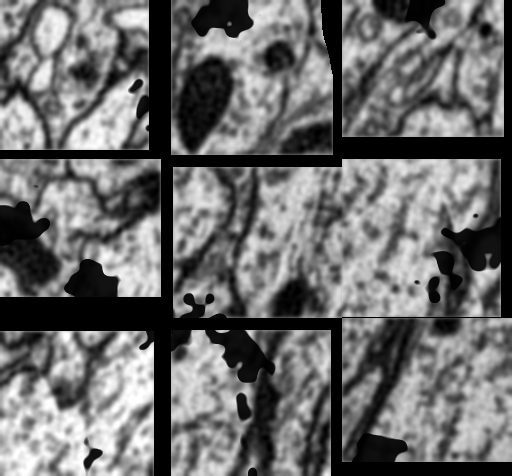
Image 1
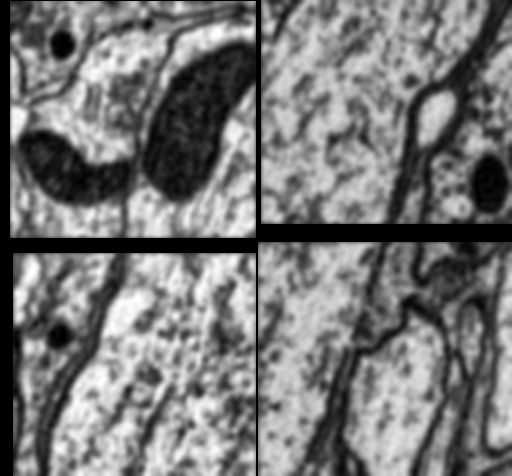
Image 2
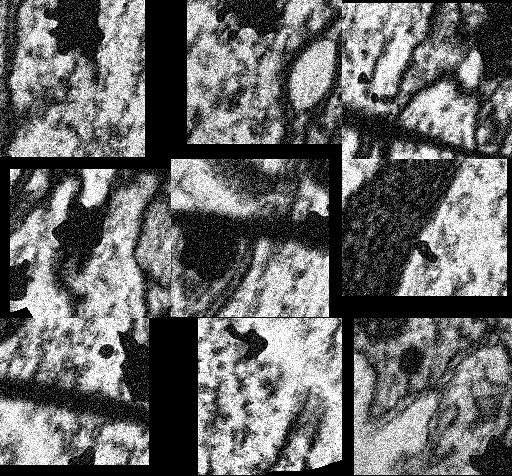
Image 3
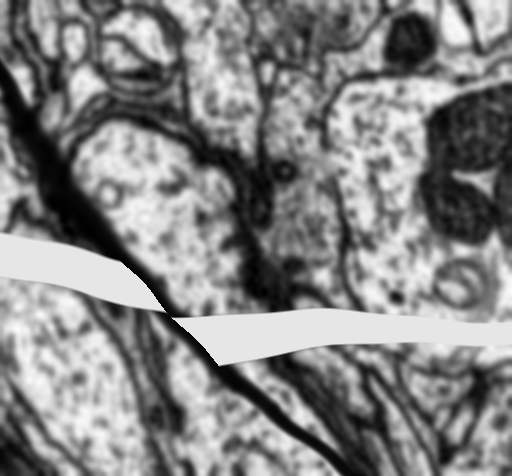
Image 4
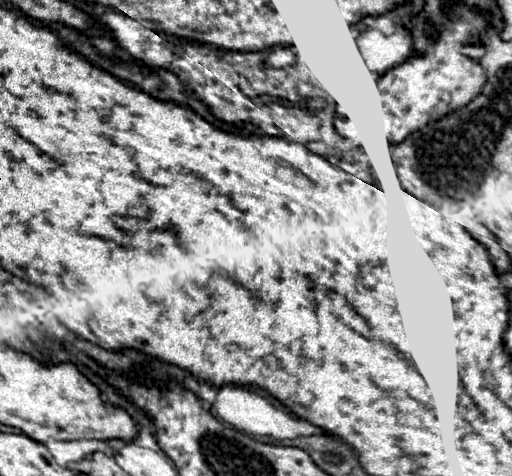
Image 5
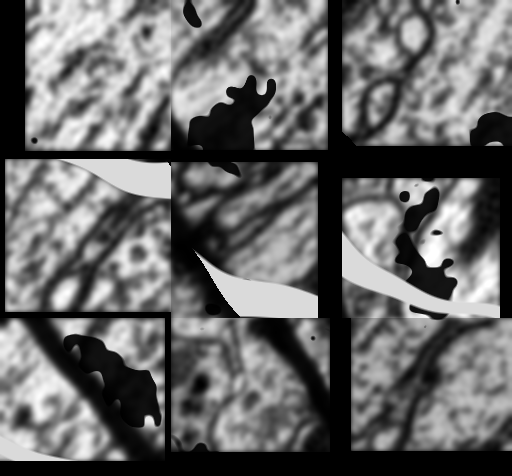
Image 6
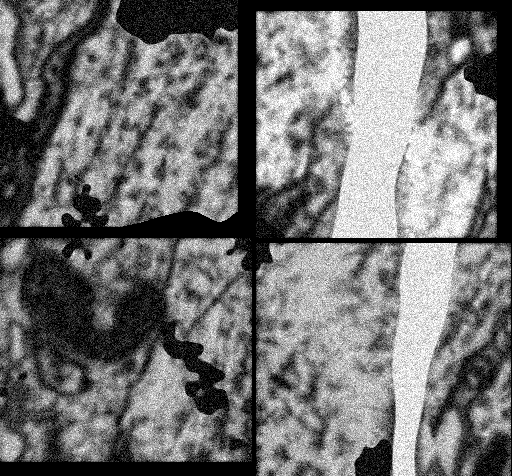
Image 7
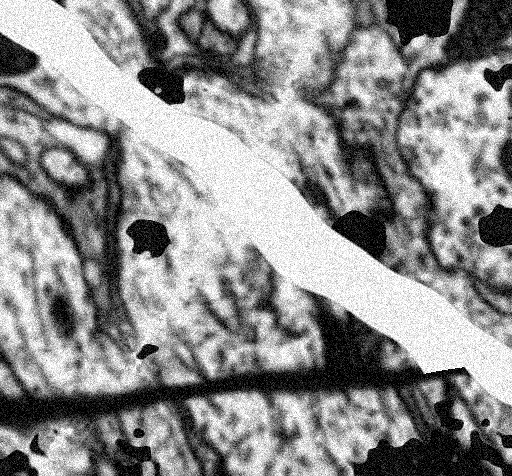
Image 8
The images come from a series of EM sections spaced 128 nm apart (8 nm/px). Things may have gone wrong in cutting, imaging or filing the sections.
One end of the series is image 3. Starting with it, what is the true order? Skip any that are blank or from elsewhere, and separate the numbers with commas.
3, 2, 6, 7, 5, 1, 8, 4

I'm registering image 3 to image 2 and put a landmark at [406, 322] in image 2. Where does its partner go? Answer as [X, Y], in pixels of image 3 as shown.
[427, 121]

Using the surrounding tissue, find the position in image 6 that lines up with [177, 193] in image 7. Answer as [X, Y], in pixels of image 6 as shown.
[156, 16]

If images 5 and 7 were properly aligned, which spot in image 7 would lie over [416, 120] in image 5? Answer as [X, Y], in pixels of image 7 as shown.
[83, 345]

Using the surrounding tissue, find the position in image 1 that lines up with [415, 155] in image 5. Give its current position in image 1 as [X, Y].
[220, 183]

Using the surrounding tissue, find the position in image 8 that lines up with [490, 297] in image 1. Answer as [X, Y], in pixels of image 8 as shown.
[115, 359]

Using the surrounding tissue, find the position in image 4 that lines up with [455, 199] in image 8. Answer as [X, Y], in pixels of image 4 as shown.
[377, 235]

